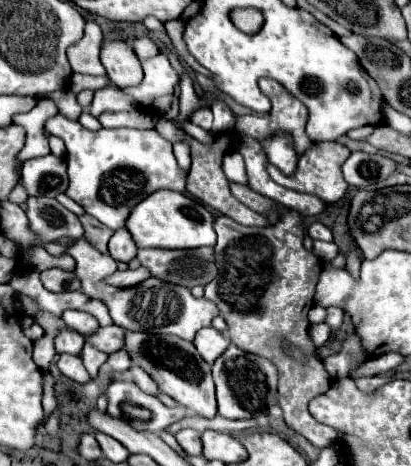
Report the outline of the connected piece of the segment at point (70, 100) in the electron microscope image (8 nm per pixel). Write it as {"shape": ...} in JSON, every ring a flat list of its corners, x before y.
{"shape":[[63,90,63,92,49,92,47,98,51,98,57,104,58,111,65,116,69,116,71,120,77,120,83,112,83,108,77,104,77,96,71,90]]}

